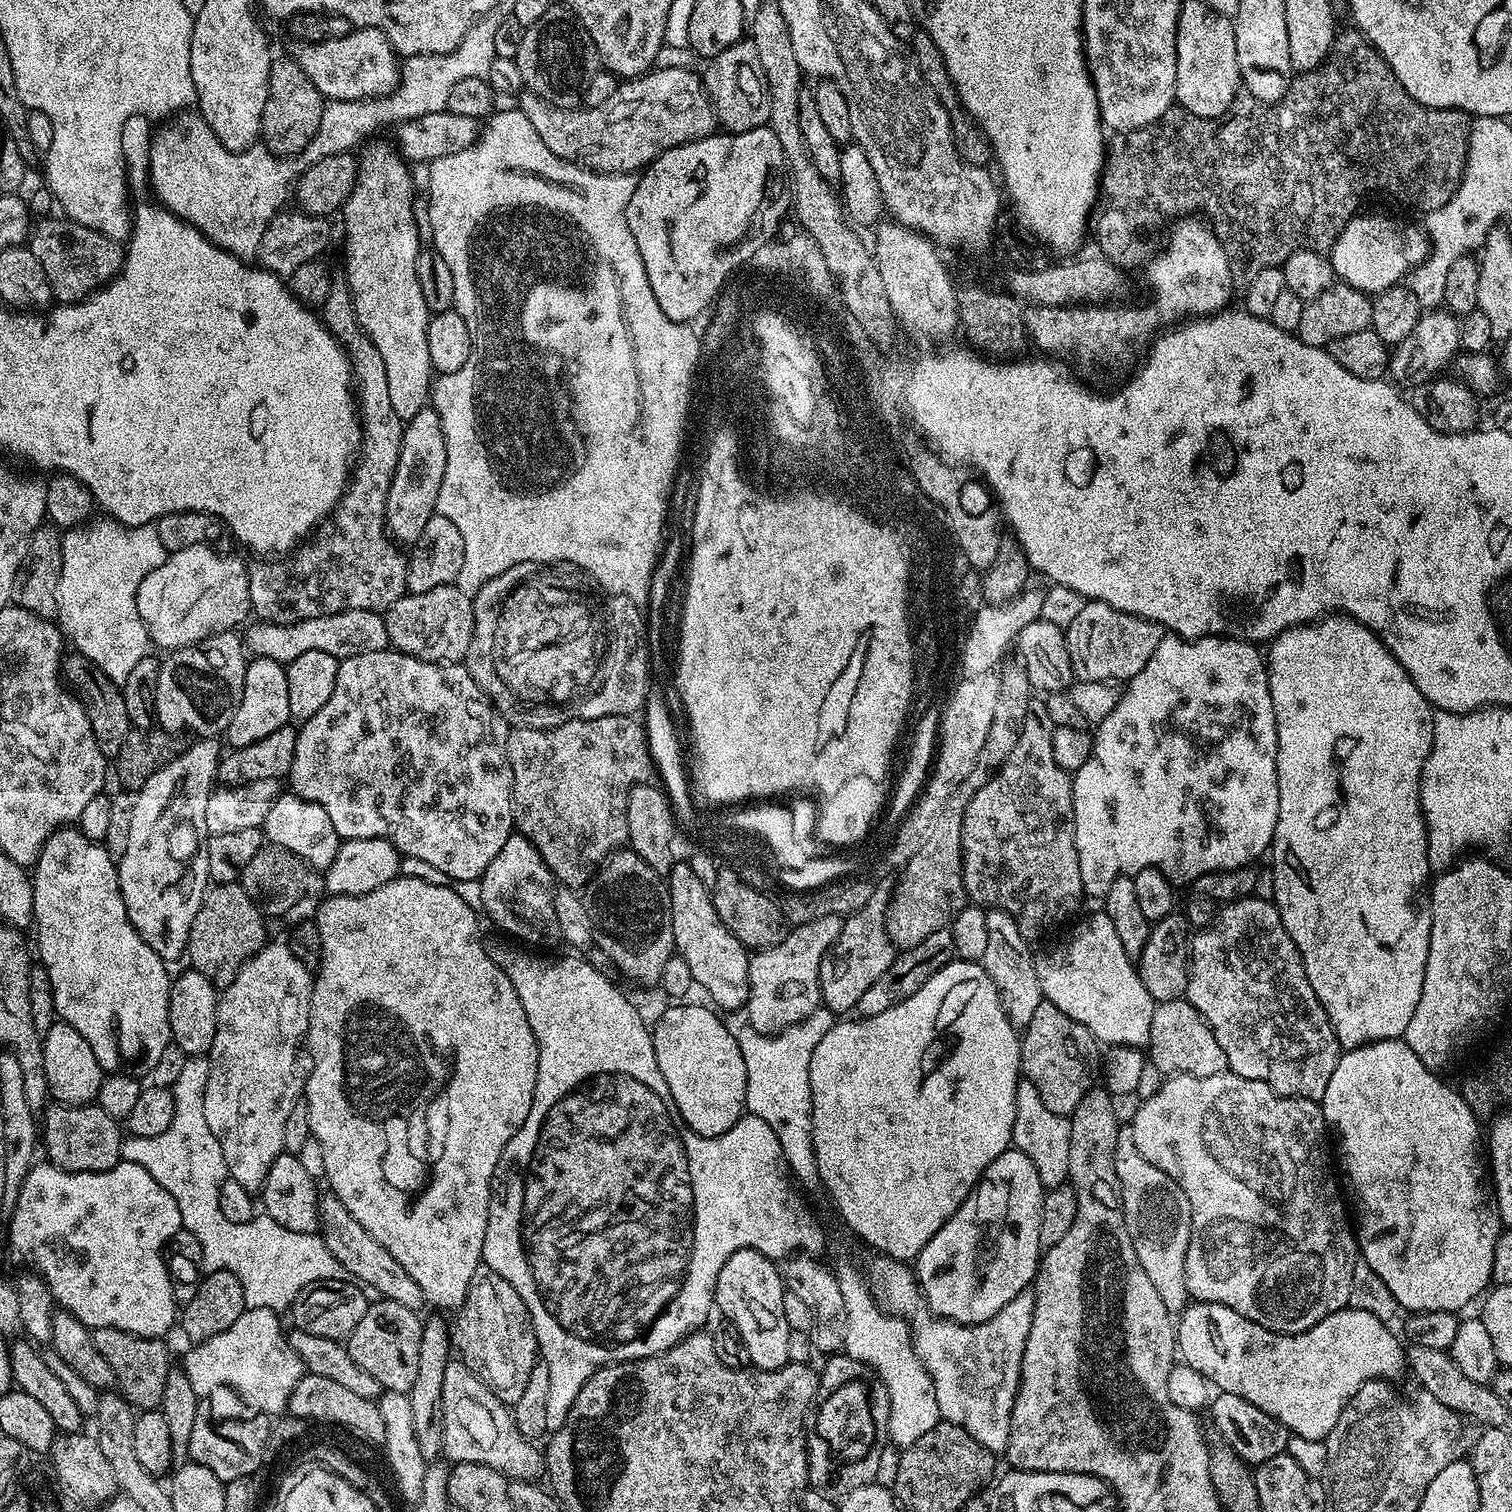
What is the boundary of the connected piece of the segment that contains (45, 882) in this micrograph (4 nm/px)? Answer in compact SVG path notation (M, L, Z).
M65 826L59 828L54 834L50 834L50 838L44 844L40 851L40 856L35 862L34 871L31 873L32 878L32 893L34 894L34 914L32 919L34 921L34 929L36 928L36 944L34 940L34 948L38 953L39 963L50 974L50 986L54 990L54 1006L56 1007L56 1015L63 1023L74 1026L74 1030L78 1030L78 1034L82 1034L82 1038L86 1038L86 1042L90 1042L90 1050L94 1050L94 1058L98 1058L100 1067L104 1069L105 1073L116 1074L123 1073L126 1076L135 1076L137 1078L147 1077L150 1070L154 1070L154 1065L158 1062L158 1057L162 1055L162 1050L166 1050L166 1046L172 1043L172 1031L170 1030L170 1018L168 1017L168 1007L170 1006L170 990L172 989L172 980L168 976L169 965L158 954L154 954L154 950L150 950L150 946L146 946L146 942L142 942L142 934L138 934L138 930L134 930L134 922L130 922L130 914L126 914L126 902L122 898L122 890L120 889L120 870L117 861L110 858L110 854L105 850L103 843L86 838L86 834L80 832L79 827Z

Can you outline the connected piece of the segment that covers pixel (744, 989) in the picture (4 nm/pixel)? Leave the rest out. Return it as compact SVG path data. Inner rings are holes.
M673 863L672 871L667 873L666 883L672 907L676 952L686 958L696 984L704 987L705 994L713 1000L711 1003L717 1009L743 1009L748 1003L749 949L738 942L738 938L734 938L730 930L726 930L722 918L718 916L718 910L714 908L709 885L704 884L698 874L694 874L691 863Z

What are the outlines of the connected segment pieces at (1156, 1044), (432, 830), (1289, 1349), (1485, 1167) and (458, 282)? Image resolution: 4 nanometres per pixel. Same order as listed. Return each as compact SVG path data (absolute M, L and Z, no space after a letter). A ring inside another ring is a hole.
M1187 999L1161 1000L1155 1005L1151 1019L1147 1059L1163 1074L1181 1076L1213 1076L1227 1069L1226 1054L1218 1046L1207 1019L1194 1010Z
M385 650L383 652L367 652L357 656L345 656L338 666L338 682L334 686L334 694L330 694L326 706L314 714L314 718L303 721L299 725L294 746L294 762L290 773L291 791L303 800L314 802L330 814L330 822L334 822L334 830L338 830L341 841L358 838L382 838L390 840L400 851L401 857L421 859L428 862L442 874L449 876L452 882L458 880L479 880L480 876L494 862L494 857L502 846L506 846L506 838L514 835L512 823L512 767L508 757L509 721L504 719L495 703L470 678L467 668L459 663L431 664L408 656L404 652Z
M1192 1302L1179 1313L1176 1347L1179 1359L1205 1376L1209 1385L1221 1392L1239 1394L1246 1398L1246 1402L1254 1402L1258 1410L1266 1410L1266 1414L1278 1418L1278 1422L1282 1422L1293 1437L1323 1441L1330 1430L1334 1430L1352 1395L1367 1380L1393 1378L1400 1371L1405 1371L1405 1345L1400 1345L1401 1337L1396 1337L1390 1329L1387 1323L1374 1315L1346 1307L1341 1312L1322 1318L1322 1322L1305 1332L1271 1332L1258 1326L1258 1322L1250 1322L1250 1318L1242 1318L1242 1314L1238 1314L1238 1310L1230 1310L1230 1306Z
M1403 1039L1377 1040L1375 1044L1364 1044L1361 1048L1345 1051L1341 1055L1338 1066L1334 1066L1334 1074L1330 1074L1330 1086L1326 1086L1322 1101L1325 1125L1335 1133L1335 1143L1336 1140L1340 1143L1344 1172L1348 1175L1348 1184L1352 1187L1353 1194L1356 1195L1354 1228L1358 1233L1359 1255L1370 1264L1370 1269L1386 1282L1386 1288L1394 1294L1399 1307L1408 1314L1434 1310L1459 1313L1460 1308L1466 1307L1476 1295L1479 1297L1492 1280L1494 1246L1502 1231L1500 1213L1496 1211L1494 1192L1490 1187L1490 1168L1482 1151L1482 1128L1480 1132L1479 1126L1476 1125L1478 1117L1457 1089L1455 1092L1450 1085L1443 1084L1436 1076L1439 1075L1433 1069L1427 1068Z
M512 106L505 112L500 111L493 111L492 115L487 117L480 138L474 146L466 150L458 150L458 154L446 154L446 158L433 160L426 168L428 172L428 224L432 227L431 247L438 254L442 254L442 258L446 258L446 266L450 266L450 274L454 278L454 310L462 314L462 322L466 322L466 330L470 330L472 343L472 353L466 366L462 366L462 370L454 370L454 374L437 375L430 393L431 407L436 409L438 418L442 422L442 434L446 438L446 474L442 474L442 487L438 490L436 512L450 518L450 522L458 526L458 530L462 533L462 543L466 545L466 558L462 562L462 570L458 570L455 585L462 590L462 594L473 597L483 584L490 582L490 578L498 578L498 574L510 570L510 566L518 566L518 562L526 562L529 566L554 565L559 562L573 564L584 572L592 572L593 578L604 587L605 593L609 594L615 590L627 593L634 600L644 600L649 569L652 568L652 560L659 539L660 517L663 516L665 493L668 491L673 459L676 457L677 437L680 436L681 417L684 415L688 379L692 373L692 365L695 364L700 337L696 332L692 333L688 329L691 327L687 323L666 318L666 314L662 314L662 306L658 306L654 298L654 290L650 290L650 282L646 278L646 266L642 266L642 254L638 254L638 242L634 242L634 234L630 234L630 226L626 222L626 212L636 189L637 177L632 174L592 172L589 168L581 168L579 164L571 164L569 160L558 158L558 154L554 154L554 150L549 150L546 142L538 138L534 126L530 126L530 118L526 118L526 114L522 114L519 107Z

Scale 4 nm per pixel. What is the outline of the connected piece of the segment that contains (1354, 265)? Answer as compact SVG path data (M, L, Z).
M1353 216L1340 231L1340 237L1330 250L1333 273L1343 283L1358 290L1375 294L1399 284L1413 268L1417 268L1428 256L1430 241L1425 229L1392 216Z

